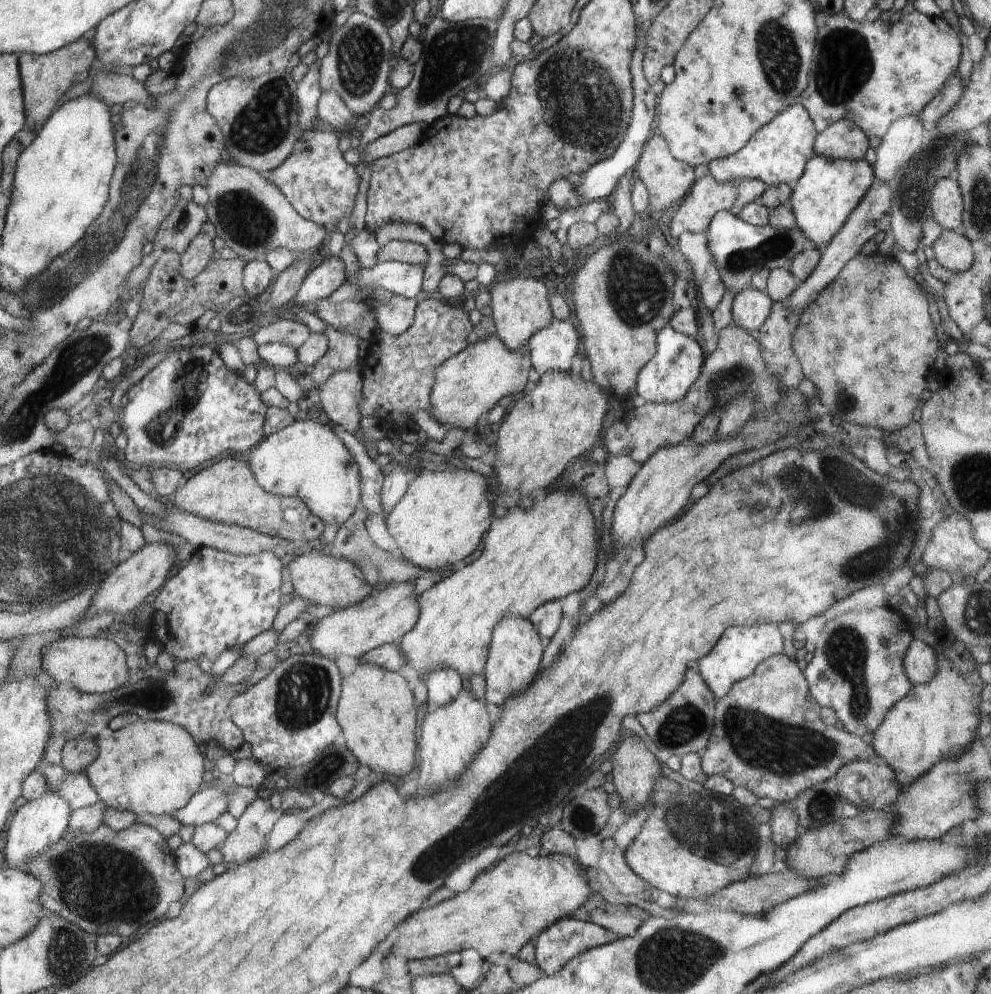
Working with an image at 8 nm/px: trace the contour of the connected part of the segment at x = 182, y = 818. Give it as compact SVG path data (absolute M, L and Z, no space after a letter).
M216 785L200 789L190 802L172 817L176 818L181 826L201 827L214 823L227 811L228 797L225 792L228 787L228 785Z

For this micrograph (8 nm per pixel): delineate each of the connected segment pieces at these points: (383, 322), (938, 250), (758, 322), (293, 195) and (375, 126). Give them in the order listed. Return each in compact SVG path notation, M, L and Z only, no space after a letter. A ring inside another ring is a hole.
M393 295L388 304L374 303L374 314L379 328L394 336L404 334L412 324L417 300Z
M943 229L932 248L936 262L955 274L967 271L974 264L972 245L963 234Z
M746 286L733 298L732 326L754 334L766 324L773 308L774 302L766 293Z
M324 125L314 126L299 138L293 154L276 171L265 174L266 178L276 183L301 217L321 227L350 218L358 194L360 178L356 167L350 165L338 149L339 139L334 130Z
M438 15L434 17L423 28L420 36L422 54L414 65L413 80L408 87L396 90L397 104L392 109L373 108L368 115L368 128L364 126L356 133L356 143L367 146L410 123L432 124L448 114L447 106L452 96L464 98L472 89L483 87L483 82L492 71L491 54L496 29L496 22L486 18L468 18L462 22L454 22Z

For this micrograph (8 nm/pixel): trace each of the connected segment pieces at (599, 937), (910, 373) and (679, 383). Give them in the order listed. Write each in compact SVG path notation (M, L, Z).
M572 917L562 919L558 923L551 925L542 934L538 934L533 940L535 946L535 962L544 975L556 975L558 971L562 970L565 964L570 963L577 956L593 948L613 943L619 938L617 933L610 932L610 929L605 929L603 926Z
M875 252L866 256L858 253L846 262L840 274L818 298L801 312L793 334L793 349L805 378L814 384L819 401L827 406L833 417L853 422L854 426L884 430L888 434L910 424L912 412L920 406L918 400L928 388L928 374L934 372L940 346L928 311L927 294L917 284L917 277L909 275L889 255Z
M664 327L658 334L657 354L648 364L642 367L637 378L638 402L646 403L674 403L686 396L700 378L700 368L704 362L702 348L698 350L698 342L693 337L688 338L672 327Z

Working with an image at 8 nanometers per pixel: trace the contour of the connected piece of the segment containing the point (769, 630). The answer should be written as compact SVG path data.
M764 624L758 628L730 628L730 632L722 636L722 644L718 644L714 652L709 652L699 660L699 671L706 684L714 691L714 696L720 700L734 683L752 675L763 661L774 654L782 654L782 636L776 626Z

